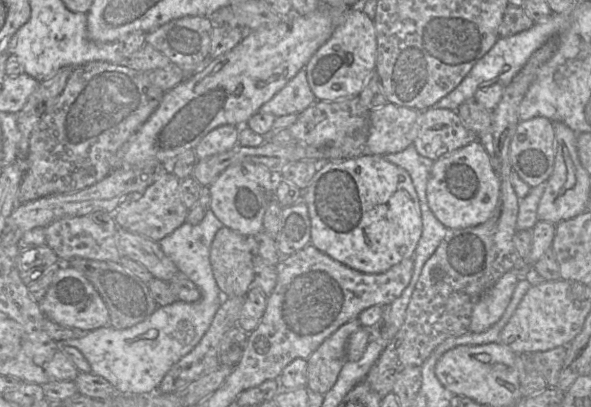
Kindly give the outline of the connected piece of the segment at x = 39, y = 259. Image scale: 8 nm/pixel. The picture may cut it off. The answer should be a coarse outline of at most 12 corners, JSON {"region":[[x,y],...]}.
{"region":[[47,244],[22,245],[16,258],[28,287],[57,262]]}

